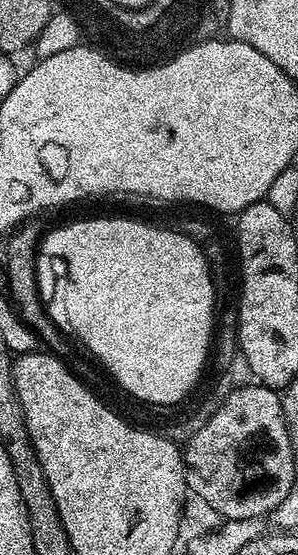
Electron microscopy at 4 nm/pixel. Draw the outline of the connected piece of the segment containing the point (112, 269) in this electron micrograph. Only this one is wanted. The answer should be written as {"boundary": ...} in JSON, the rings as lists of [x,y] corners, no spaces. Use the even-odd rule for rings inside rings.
{"boundary":[[[117,215],[111,217],[89,217],[86,221],[73,221],[70,225],[61,225],[39,241],[42,254],[58,257],[65,261],[65,269],[69,272],[69,286],[65,289],[65,321],[73,328],[73,333],[101,360],[101,365],[110,373],[112,380],[124,381],[134,393],[141,397],[153,398],[153,401],[171,401],[181,396],[192,384],[193,378],[203,377],[205,360],[209,357],[209,336],[213,333],[213,290],[215,284],[206,277],[205,265],[201,254],[184,237],[175,237],[171,233],[159,233],[156,224],[146,221],[144,225],[130,224]]]}

